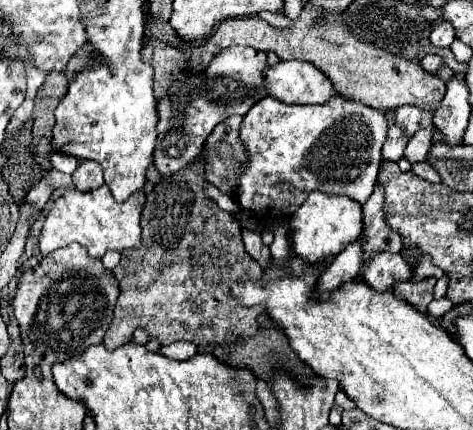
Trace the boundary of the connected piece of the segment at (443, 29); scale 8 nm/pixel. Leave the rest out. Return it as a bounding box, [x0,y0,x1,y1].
[431,24,455,48]

